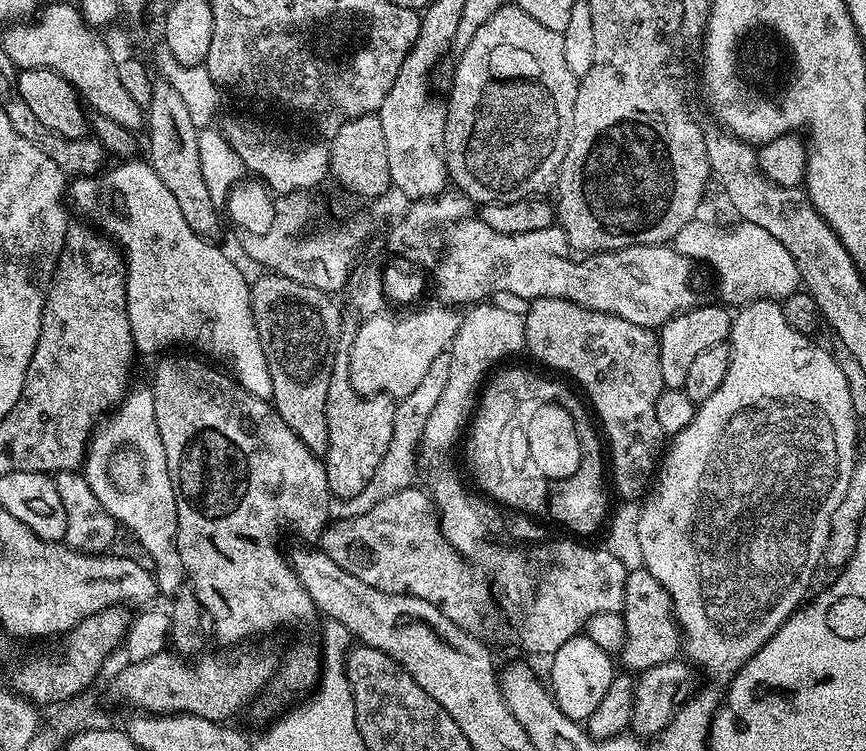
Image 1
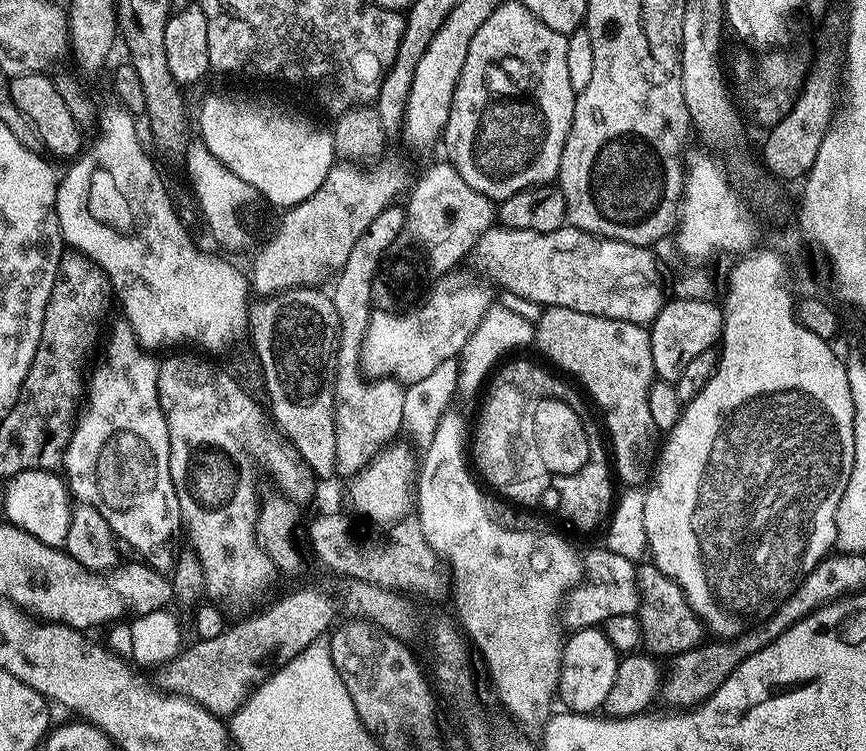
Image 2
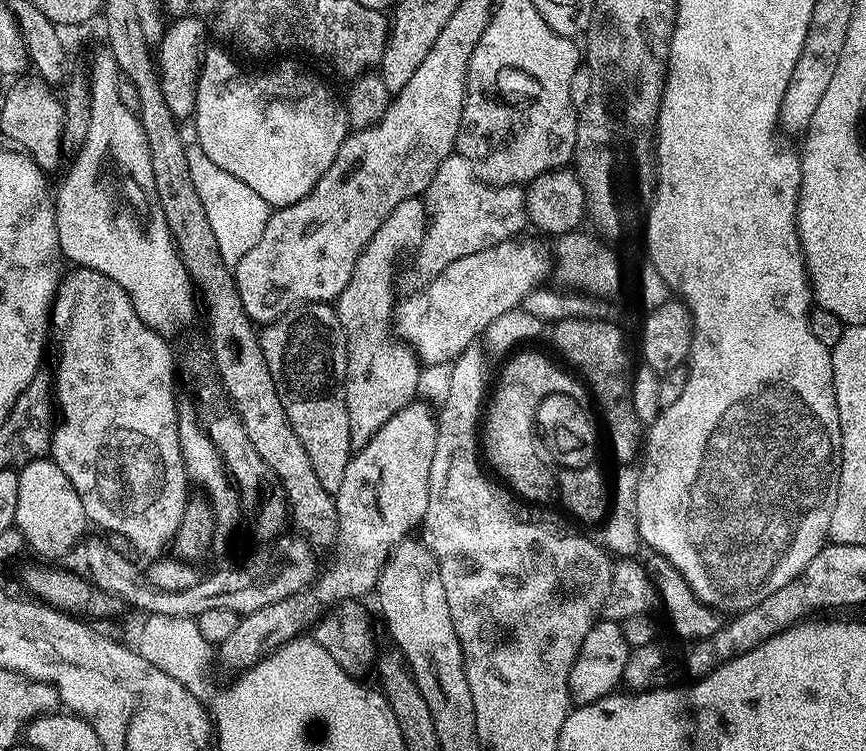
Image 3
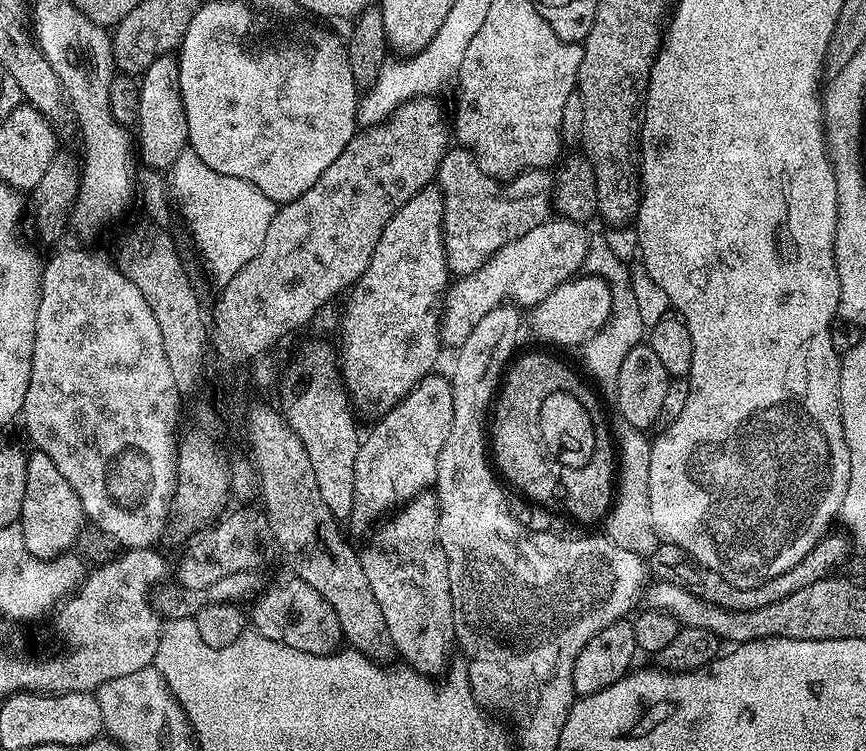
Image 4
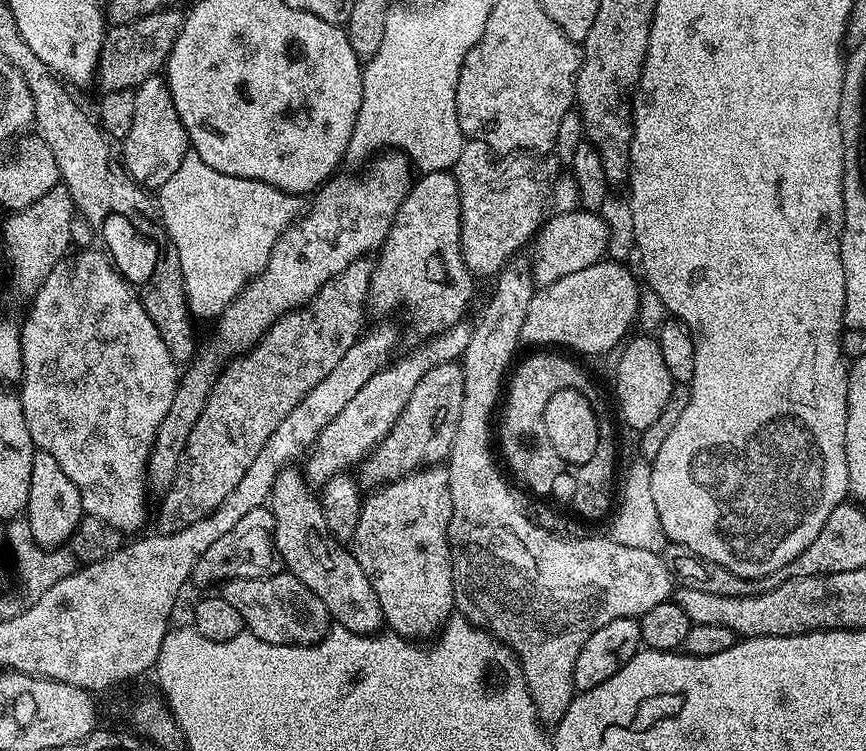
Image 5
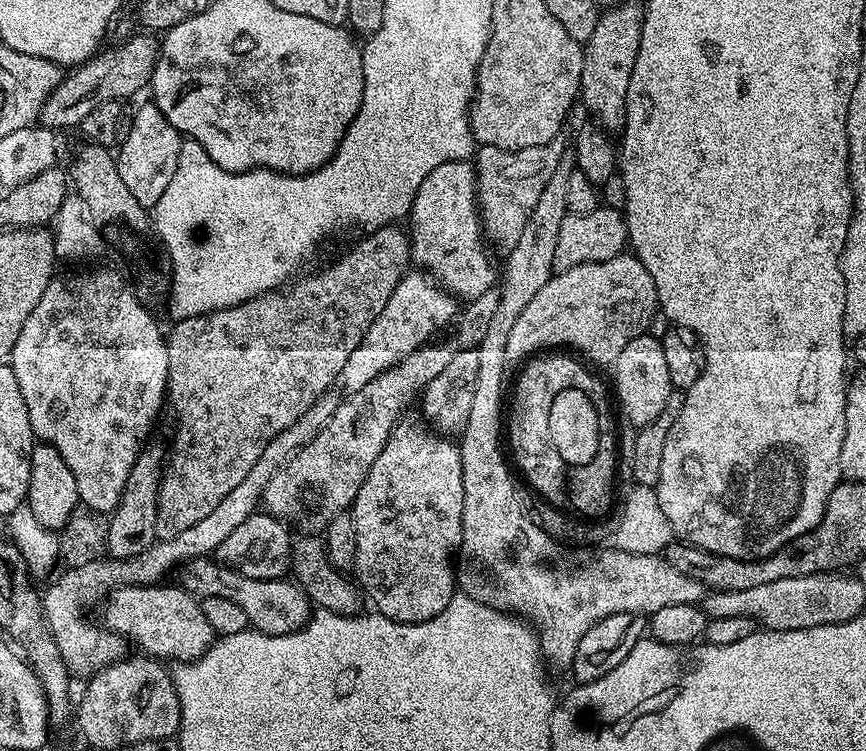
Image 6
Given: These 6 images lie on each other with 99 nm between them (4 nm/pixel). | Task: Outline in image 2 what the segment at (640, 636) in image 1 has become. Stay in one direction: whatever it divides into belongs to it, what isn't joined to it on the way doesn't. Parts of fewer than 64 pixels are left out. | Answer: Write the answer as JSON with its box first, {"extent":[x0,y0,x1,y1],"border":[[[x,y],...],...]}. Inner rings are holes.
{"extent":[636,562,706,658],"border":[[[651,562],[636,564],[636,581],[640,591],[640,629],[647,651],[657,657],[674,658],[680,652],[696,648],[706,640],[706,625],[692,609],[686,594],[669,576]]]}

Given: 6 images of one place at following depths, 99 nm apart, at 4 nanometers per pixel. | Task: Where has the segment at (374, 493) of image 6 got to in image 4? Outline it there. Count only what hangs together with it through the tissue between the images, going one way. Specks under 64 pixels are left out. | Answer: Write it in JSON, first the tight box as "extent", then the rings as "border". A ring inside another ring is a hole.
{"extent":[359,495,456,678],"border":[[[435,495],[415,496],[388,518],[393,520],[385,519],[375,529],[376,537],[359,553],[370,590],[378,598],[390,638],[394,638],[397,657],[429,678],[445,675],[456,638],[446,554],[436,537],[439,513]]]}

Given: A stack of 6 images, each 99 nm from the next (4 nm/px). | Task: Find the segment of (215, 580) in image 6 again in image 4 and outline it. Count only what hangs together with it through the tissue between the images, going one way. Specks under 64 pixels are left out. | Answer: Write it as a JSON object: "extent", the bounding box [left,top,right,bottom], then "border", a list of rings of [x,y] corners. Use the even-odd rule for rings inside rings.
{"extent":[250,578,342,656],"border":[[[288,578],[285,584],[272,584],[263,592],[264,589],[251,601],[252,612],[250,608],[250,624],[258,635],[291,648],[299,647],[306,654],[315,656],[330,656],[341,647],[342,637],[338,626],[338,614],[334,614],[334,606],[330,606],[330,602],[326,602],[326,598],[322,598],[322,594],[314,590],[314,586],[295,578]]]}

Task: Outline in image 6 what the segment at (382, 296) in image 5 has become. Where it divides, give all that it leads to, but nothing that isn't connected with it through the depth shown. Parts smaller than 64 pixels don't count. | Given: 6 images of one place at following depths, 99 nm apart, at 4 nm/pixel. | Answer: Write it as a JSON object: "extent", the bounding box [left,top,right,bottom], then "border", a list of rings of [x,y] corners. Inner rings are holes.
{"extent":[407,160,498,302],"border":[[[451,160],[450,162],[442,162],[442,166],[438,166],[435,170],[430,170],[430,174],[426,174],[426,182],[422,182],[422,186],[418,186],[418,194],[412,203],[412,211],[410,213],[410,221],[412,220],[412,228],[407,229],[408,246],[411,252],[410,260],[417,269],[423,270],[440,285],[446,292],[451,292],[457,301],[467,302],[474,298],[482,298],[482,294],[486,294],[486,290],[490,290],[497,283],[498,268],[492,265],[490,257],[484,253],[486,249],[486,237],[480,227],[480,209],[476,207],[476,169],[468,160]]]}

